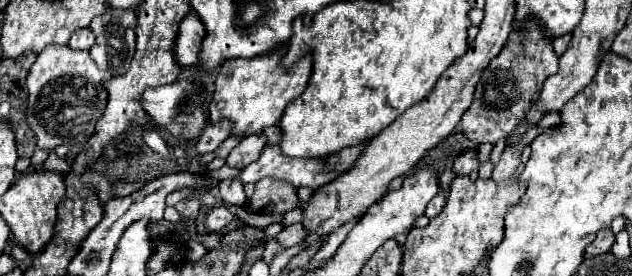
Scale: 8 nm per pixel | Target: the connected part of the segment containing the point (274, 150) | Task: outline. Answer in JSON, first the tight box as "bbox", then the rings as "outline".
{"bbox":[233,144,365,190],"outline":[[[361,144],[361,146],[351,146],[351,148],[341,150],[339,154],[331,154],[331,156],[327,156],[327,158],[309,158],[309,160],[303,160],[303,158],[287,158],[287,156],[281,154],[279,146],[269,146],[269,148],[263,150],[263,154],[259,156],[259,160],[255,160],[255,162],[251,162],[249,166],[245,166],[243,170],[239,170],[239,174],[233,176],[233,180],[239,180],[239,182],[243,182],[243,184],[247,184],[247,182],[253,182],[253,184],[255,184],[255,182],[259,182],[261,178],[271,176],[271,178],[275,178],[275,180],[283,180],[283,182],[289,182],[289,184],[293,184],[293,186],[309,186],[309,188],[315,190],[315,188],[319,188],[319,186],[331,182],[331,180],[337,178],[339,174],[343,174],[347,168],[351,168],[351,164],[355,162],[355,158],[357,158],[359,152],[363,150],[363,146],[365,146],[365,144]]]}

